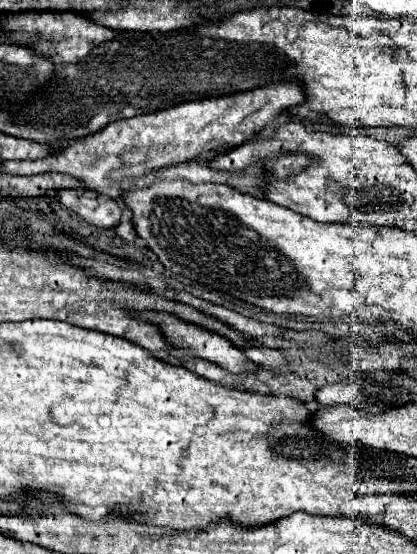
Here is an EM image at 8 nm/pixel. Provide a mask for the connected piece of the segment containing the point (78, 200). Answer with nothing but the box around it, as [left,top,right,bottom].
[59,191,121,229]

